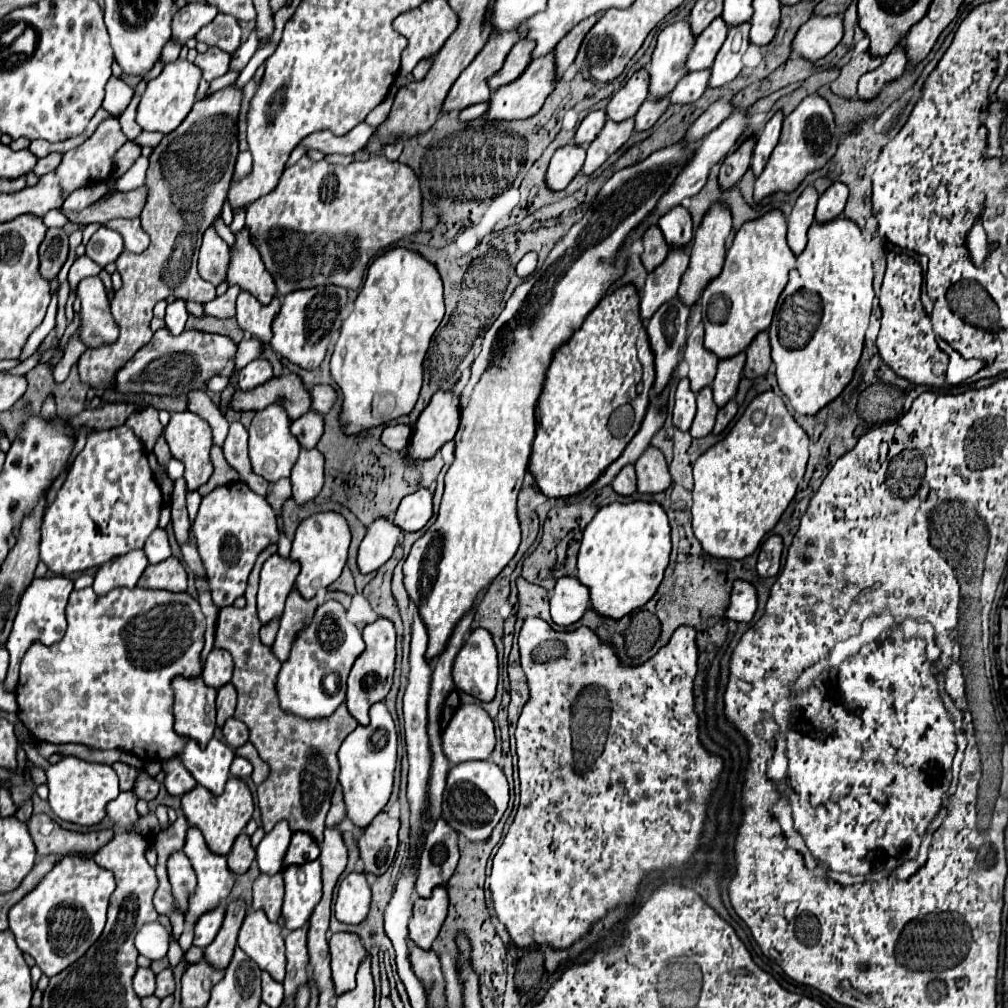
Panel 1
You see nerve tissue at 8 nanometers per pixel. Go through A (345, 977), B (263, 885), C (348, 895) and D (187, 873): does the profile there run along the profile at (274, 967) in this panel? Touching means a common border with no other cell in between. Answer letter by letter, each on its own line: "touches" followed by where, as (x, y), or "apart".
A: apart
B: touches (265, 915)
C: apart
D: apart

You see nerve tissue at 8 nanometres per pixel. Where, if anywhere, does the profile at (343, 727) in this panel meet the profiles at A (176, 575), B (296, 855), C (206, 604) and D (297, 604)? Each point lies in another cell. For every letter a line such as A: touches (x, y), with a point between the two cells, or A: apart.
A: apart
B: touches (308, 833)
C: touches (214, 629)
D: touches (274, 655)

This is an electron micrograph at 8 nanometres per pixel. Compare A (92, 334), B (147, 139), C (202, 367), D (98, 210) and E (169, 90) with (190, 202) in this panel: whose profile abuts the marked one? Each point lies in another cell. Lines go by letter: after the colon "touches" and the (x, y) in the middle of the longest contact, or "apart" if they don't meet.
A: touches (117, 327)
B: touches (160, 141)
C: touches (129, 358)
D: touches (145, 200)
E: touches (183, 120)

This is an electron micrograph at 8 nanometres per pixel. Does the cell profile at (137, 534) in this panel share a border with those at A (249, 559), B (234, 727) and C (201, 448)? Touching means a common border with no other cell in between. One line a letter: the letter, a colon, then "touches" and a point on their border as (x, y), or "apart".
A: apart
B: apart
C: apart

